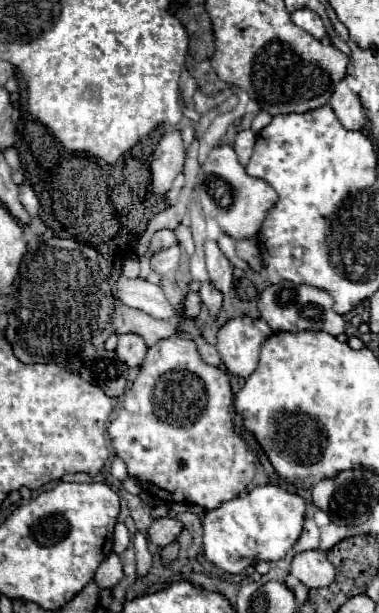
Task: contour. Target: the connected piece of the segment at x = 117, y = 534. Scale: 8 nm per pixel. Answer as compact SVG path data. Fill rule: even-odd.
M118 523L114 531L114 553L120 555L128 545L130 545L130 533L124 523Z

